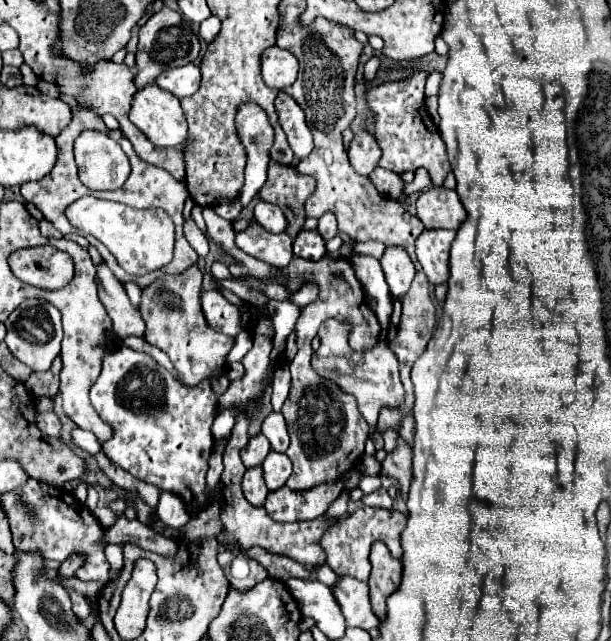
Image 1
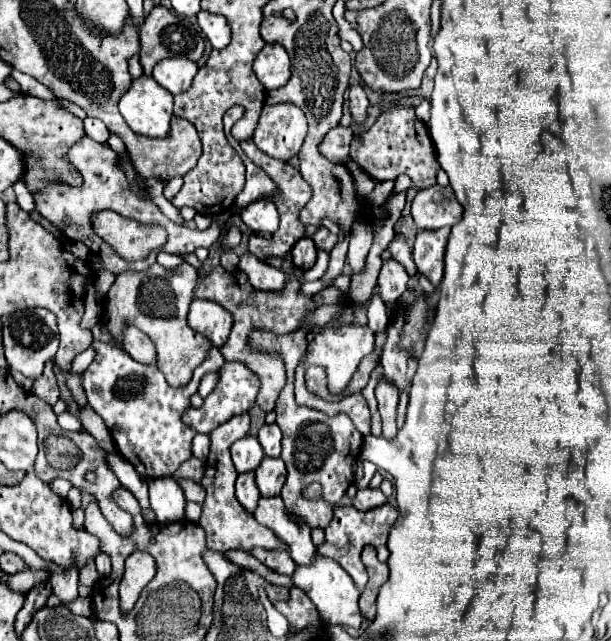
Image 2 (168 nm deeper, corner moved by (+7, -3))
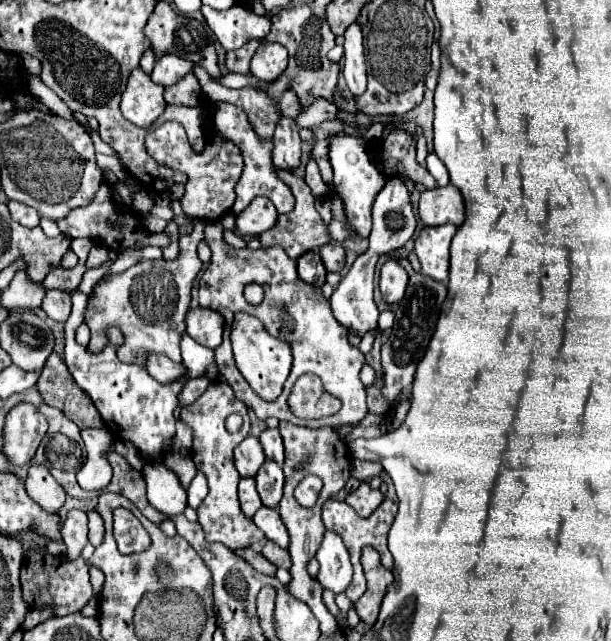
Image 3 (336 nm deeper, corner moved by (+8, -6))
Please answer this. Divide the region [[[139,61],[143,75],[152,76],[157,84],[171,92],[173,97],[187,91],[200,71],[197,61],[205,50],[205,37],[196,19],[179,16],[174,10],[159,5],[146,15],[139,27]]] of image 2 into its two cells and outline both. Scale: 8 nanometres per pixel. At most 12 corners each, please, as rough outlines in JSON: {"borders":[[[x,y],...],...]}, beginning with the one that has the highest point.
{"borders":[[[159,5],[139,27],[143,75],[166,58],[197,62],[205,37],[196,19]],[[166,58],[152,78],[177,97],[191,87],[197,63]]]}

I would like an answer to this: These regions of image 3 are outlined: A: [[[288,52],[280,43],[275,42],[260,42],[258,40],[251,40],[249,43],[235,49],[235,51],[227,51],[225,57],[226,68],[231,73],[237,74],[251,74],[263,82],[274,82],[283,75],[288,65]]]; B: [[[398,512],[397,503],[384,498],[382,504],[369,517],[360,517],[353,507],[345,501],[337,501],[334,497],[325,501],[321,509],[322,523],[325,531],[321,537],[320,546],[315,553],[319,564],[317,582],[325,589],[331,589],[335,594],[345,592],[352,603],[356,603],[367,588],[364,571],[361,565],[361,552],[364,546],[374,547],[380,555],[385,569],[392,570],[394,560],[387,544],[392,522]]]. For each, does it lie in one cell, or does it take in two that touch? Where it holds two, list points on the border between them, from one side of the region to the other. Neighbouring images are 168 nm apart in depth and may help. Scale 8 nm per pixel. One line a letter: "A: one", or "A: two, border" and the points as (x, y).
A: two, border (261, 42), (249, 60), (248, 67), (250, 73)
B: two, border (325, 530), (333, 530), (348, 551), (352, 578), (345, 592)

